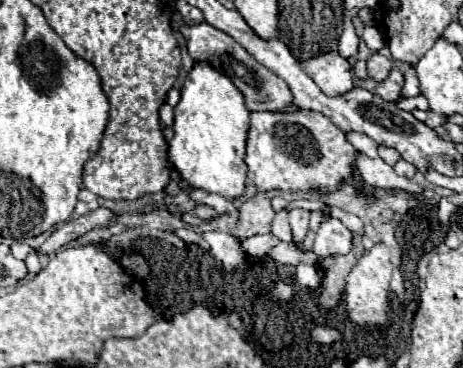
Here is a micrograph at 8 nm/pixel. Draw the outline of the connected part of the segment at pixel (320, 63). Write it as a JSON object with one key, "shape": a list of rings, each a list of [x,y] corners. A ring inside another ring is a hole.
{"shape":[[[326,52],[300,64],[326,96],[342,96],[354,88],[350,62],[338,52]]]}

